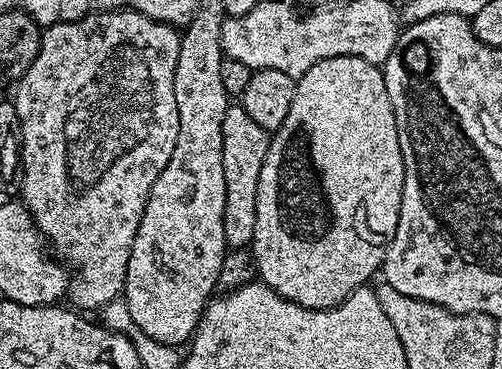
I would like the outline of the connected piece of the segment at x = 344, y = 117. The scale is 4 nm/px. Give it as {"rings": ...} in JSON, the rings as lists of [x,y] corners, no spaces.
{"rings":[[[332,56],[328,60],[320,60],[320,64],[312,64],[312,68],[308,68],[308,72],[304,72],[294,83],[292,108],[288,108],[284,124],[273,131],[268,156],[264,156],[264,168],[260,168],[260,184],[256,184],[256,232],[252,249],[260,281],[272,288],[272,292],[304,308],[331,310],[334,306],[342,305],[344,300],[348,300],[348,296],[352,296],[352,292],[367,285],[371,281],[369,278],[382,269],[386,249],[400,220],[405,175],[404,156],[400,152],[400,136],[396,128],[396,112],[392,108],[392,100],[388,100],[388,88],[384,84],[381,69],[356,56]]]}

